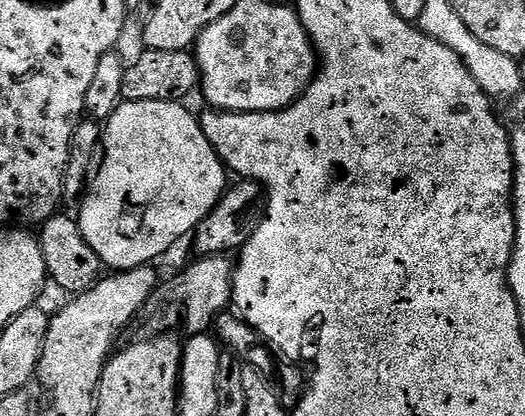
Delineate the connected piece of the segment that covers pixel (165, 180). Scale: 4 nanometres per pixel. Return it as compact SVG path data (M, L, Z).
M123 101L112 113L111 118L106 120L103 131L105 159L101 163L101 167L92 176L91 183L87 186L81 198L77 220L85 235L85 243L89 243L89 247L93 247L93 251L97 251L97 255L103 260L103 264L108 270L122 271L158 262L158 257L162 253L169 252L182 237L190 238L194 234L197 226L211 214L213 207L229 188L227 166L219 158L217 151L213 151L213 143L209 143L209 139L205 139L205 131L201 131L199 126L199 117L196 114L191 114L186 109L187 107L186 104L177 101Z

